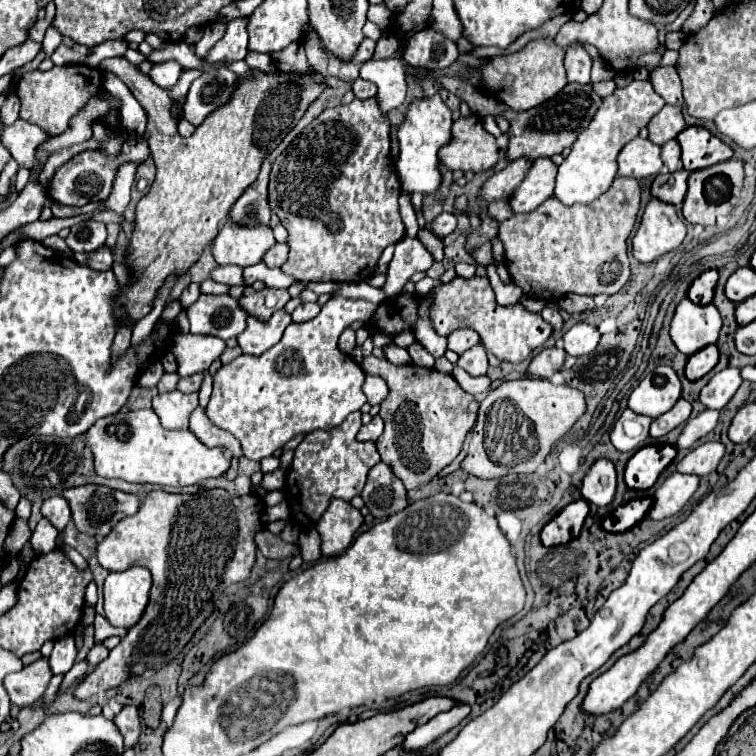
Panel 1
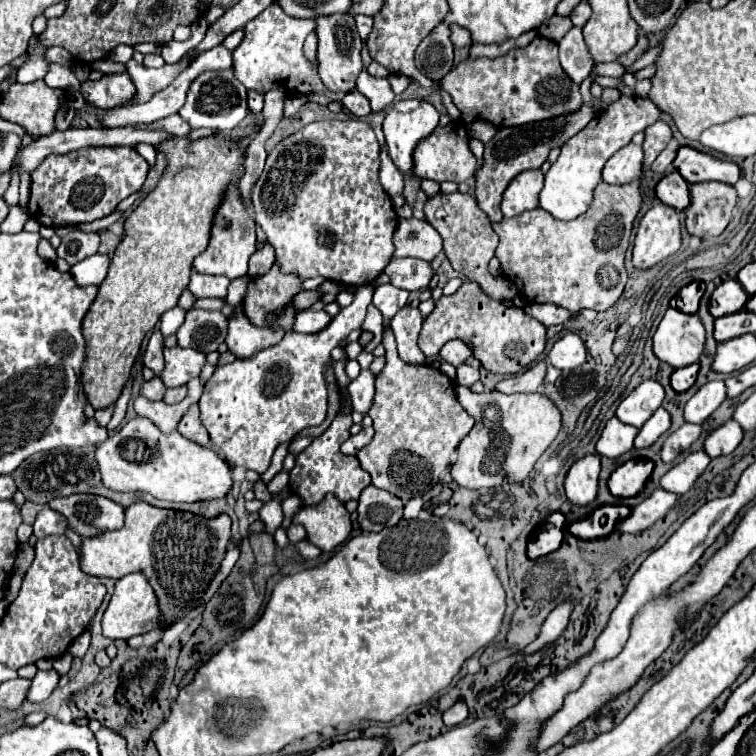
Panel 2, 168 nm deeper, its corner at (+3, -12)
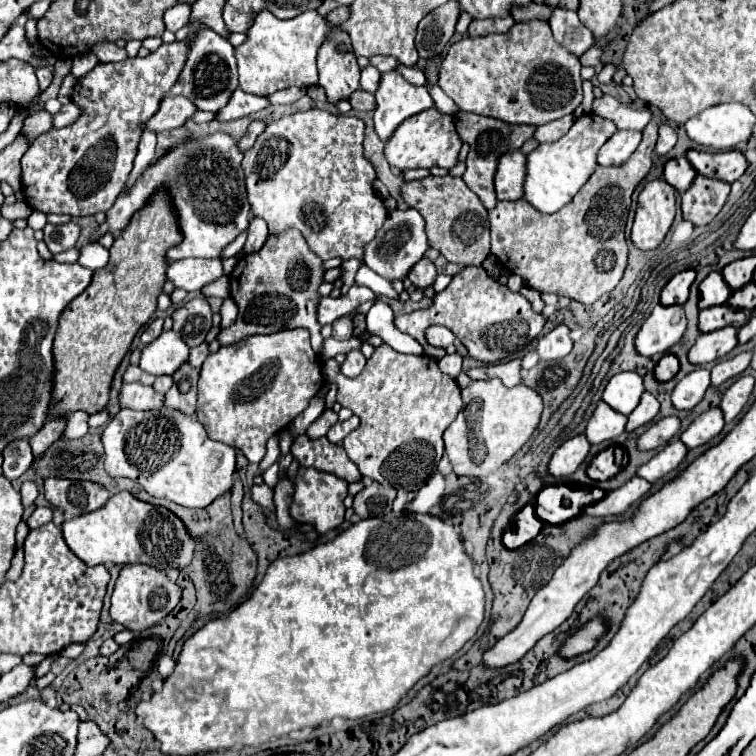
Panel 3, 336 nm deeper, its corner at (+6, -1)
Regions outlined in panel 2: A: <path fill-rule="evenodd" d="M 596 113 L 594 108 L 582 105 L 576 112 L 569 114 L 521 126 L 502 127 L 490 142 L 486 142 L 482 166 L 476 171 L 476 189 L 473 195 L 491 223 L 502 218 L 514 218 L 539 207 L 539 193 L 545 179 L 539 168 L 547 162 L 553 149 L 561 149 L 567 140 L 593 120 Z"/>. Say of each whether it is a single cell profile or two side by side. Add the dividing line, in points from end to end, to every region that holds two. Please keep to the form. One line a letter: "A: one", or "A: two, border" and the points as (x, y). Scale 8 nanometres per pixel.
A: two, border (538, 169), (525, 169), (506, 186), (502, 192), (499, 205), (499, 209), (504, 217)

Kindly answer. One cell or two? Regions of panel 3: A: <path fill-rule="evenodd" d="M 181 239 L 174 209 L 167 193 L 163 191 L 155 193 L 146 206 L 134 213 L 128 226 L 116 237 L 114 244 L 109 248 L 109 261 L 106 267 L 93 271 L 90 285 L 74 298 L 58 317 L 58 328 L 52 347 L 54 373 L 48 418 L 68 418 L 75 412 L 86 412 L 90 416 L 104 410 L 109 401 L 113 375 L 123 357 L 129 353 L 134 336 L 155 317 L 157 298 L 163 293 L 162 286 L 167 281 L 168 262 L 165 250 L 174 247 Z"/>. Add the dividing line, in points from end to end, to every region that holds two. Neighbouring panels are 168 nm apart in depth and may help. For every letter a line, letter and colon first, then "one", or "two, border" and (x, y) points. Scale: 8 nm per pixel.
A: one

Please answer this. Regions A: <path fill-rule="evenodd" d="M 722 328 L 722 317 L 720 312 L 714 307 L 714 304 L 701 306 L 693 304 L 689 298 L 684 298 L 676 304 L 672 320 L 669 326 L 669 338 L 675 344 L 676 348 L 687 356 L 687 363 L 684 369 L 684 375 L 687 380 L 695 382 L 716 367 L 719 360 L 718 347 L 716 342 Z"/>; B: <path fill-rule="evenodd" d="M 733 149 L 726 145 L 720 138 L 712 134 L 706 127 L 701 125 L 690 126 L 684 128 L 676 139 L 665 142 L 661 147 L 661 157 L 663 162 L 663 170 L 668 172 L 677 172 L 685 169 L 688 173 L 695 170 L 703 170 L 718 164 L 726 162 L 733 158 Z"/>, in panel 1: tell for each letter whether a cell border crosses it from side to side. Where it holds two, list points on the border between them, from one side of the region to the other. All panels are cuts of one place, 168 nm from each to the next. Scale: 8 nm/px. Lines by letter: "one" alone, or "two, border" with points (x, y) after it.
A: two, border (715, 345), (704, 346), (687, 357)
B: two, border (677, 139), (680, 154), (683, 168)

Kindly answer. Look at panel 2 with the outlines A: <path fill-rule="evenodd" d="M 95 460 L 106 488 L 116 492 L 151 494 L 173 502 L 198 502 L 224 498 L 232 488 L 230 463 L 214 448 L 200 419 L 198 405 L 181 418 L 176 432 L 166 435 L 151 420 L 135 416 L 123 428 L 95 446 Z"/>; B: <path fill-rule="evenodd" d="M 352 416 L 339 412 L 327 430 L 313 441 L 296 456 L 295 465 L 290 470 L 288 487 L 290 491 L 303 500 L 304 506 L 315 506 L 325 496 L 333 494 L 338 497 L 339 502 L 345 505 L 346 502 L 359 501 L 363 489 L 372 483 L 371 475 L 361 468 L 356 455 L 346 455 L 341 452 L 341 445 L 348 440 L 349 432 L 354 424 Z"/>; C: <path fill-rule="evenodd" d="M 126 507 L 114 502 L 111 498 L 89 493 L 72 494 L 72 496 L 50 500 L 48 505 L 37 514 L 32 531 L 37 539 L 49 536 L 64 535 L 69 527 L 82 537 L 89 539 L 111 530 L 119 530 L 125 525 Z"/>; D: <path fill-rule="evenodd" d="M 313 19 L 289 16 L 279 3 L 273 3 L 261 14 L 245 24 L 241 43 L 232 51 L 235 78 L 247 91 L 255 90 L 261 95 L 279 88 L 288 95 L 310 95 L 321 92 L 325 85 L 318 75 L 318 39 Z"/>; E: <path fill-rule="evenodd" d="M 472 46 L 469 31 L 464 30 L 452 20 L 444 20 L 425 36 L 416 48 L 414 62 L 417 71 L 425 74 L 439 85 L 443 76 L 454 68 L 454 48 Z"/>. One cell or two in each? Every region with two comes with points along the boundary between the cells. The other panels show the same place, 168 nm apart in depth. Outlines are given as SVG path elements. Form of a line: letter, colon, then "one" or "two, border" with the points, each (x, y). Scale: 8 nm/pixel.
A: two, border (177, 431), (200, 445), (211, 447)
B: one
C: two, border (47, 505), (58, 511), (65, 518), (68, 526)
D: two, border (313, 32), (306, 36), (302, 51), (310, 62), (316, 64)
E: two, border (449, 20), (447, 23), (449, 38), (454, 47)

